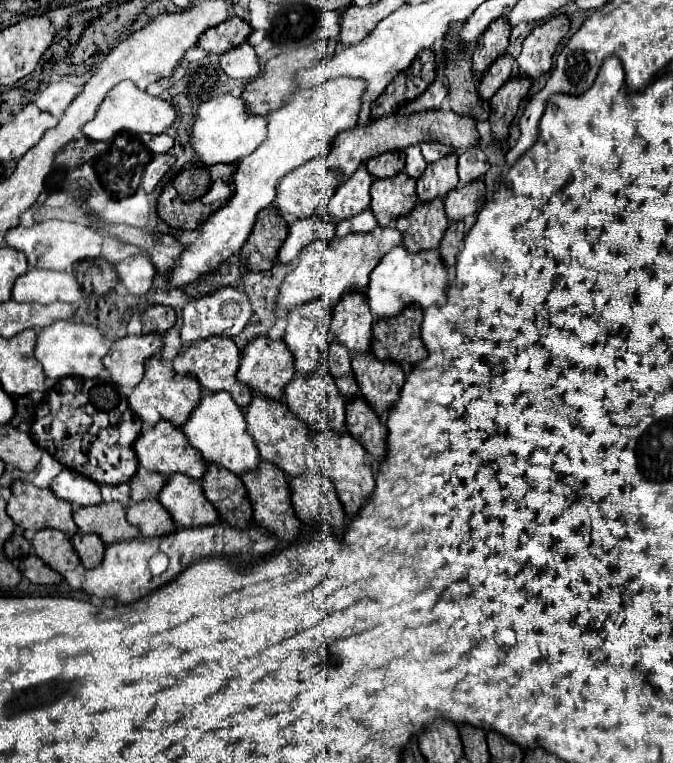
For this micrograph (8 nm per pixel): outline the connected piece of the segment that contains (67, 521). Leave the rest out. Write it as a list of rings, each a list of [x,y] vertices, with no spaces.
[[[14,481],[10,485],[12,497],[8,499],[8,515],[12,517],[12,521],[22,527],[22,529],[44,529],[44,527],[52,527],[52,529],[60,529],[64,533],[68,533],[70,537],[78,531],[78,527],[74,525],[72,519],[72,505],[68,501],[58,499],[50,489],[38,489],[32,483],[24,483],[24,481]]]

